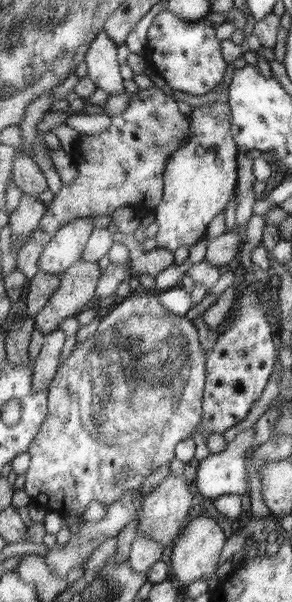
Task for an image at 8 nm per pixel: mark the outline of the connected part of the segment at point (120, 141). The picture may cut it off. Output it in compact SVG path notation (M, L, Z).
M153 86L150 89L139 90L130 99L126 110L122 114L111 118L110 125L106 131L96 135L81 134L76 143L76 147L80 151L77 179L72 183L63 183L58 194L54 195L52 202L45 205L46 212L40 227L33 233L33 237L28 239L27 243L22 244L18 250L17 269L30 282L40 272L40 267L38 267L39 257L44 251L46 244L63 225L76 218L112 215L118 207L124 207L124 205L136 210L141 218L156 212L157 205L163 198L163 173L166 162L189 139L189 133L191 133L191 119L180 111L173 97L168 97L158 87Z

